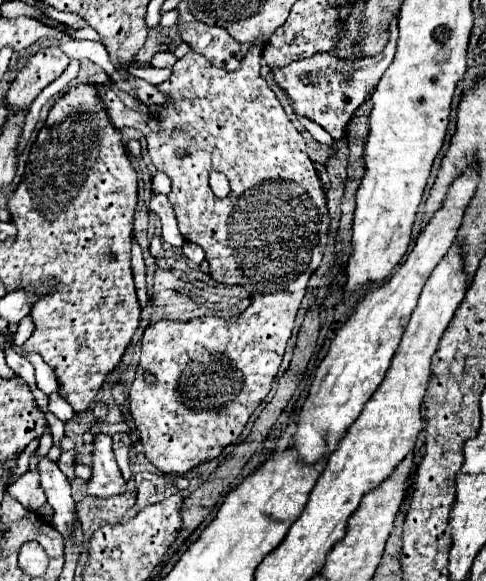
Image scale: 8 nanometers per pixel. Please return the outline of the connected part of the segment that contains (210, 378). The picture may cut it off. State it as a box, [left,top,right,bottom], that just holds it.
[96,42,330,476]

